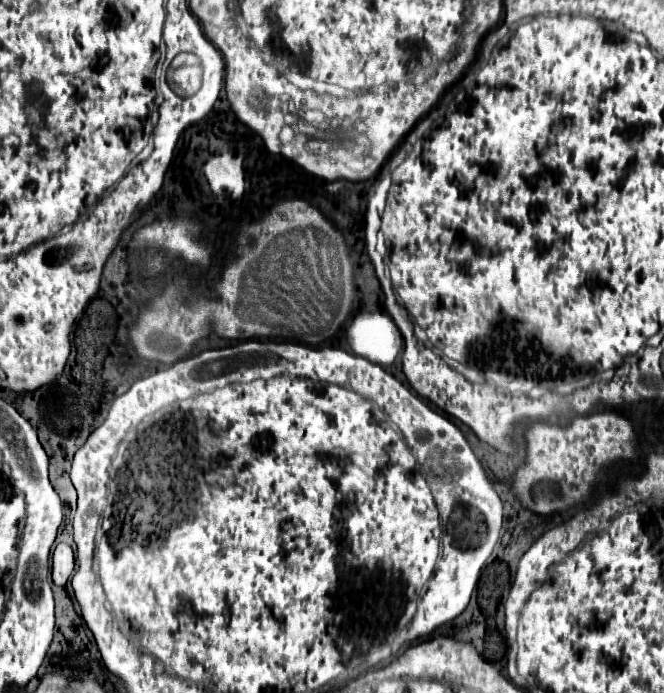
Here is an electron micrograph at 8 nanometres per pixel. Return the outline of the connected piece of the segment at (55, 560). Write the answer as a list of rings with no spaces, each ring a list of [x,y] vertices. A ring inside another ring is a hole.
[[[58,543],[52,555],[52,581],[58,587],[64,587],[68,577],[74,571],[74,553],[68,543]]]

